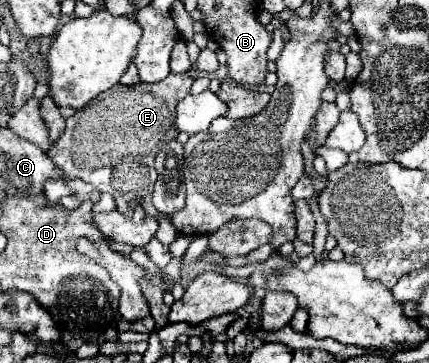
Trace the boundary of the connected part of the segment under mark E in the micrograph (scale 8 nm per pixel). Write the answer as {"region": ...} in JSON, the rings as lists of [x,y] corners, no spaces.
{"region":[[[170,73],[160,83],[136,83],[114,85],[108,91],[92,99],[84,109],[78,109],[66,119],[66,131],[52,145],[46,155],[62,171],[60,179],[48,179],[44,183],[44,197],[48,205],[54,205],[64,195],[74,195],[66,181],[82,179],[94,185],[100,193],[111,194],[117,210],[132,217],[131,201],[153,192],[156,181],[156,151],[166,147],[170,137],[176,137],[174,127],[176,103],[188,95],[192,77],[188,73]]]}

